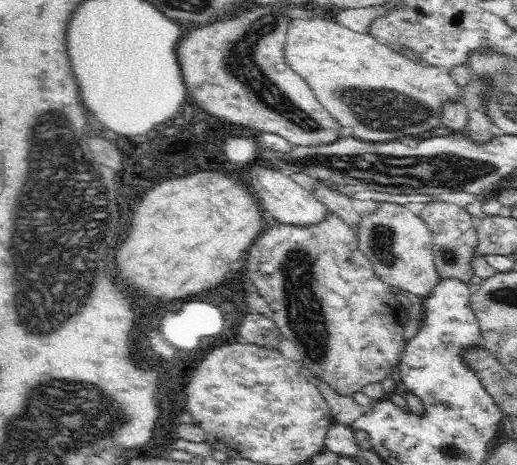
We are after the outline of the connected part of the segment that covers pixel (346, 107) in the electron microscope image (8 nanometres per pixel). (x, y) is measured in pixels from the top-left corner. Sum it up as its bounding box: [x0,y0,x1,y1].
[284,17,463,143]

